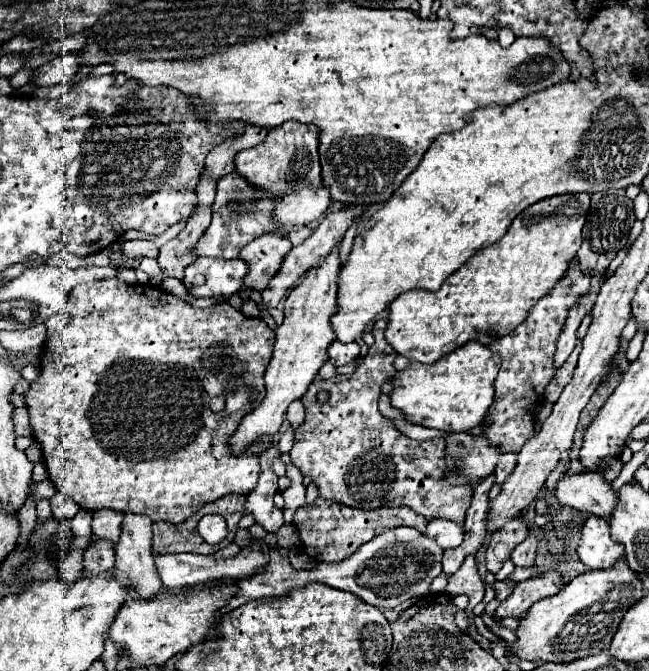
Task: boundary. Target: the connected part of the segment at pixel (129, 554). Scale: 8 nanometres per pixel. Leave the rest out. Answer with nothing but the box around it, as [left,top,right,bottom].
[115,513,161,599]

